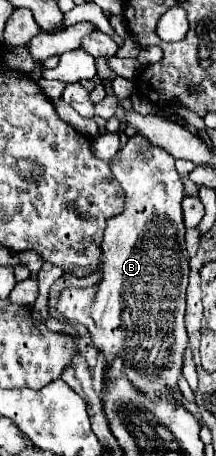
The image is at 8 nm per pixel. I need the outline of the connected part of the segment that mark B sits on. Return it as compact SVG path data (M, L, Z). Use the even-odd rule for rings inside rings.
M133 136L128 138L128 144L118 152L118 156L114 158L114 164L112 164L112 172L116 176L116 180L120 182L120 186L124 188L126 192L126 204L124 204L124 212L118 214L118 216L112 216L108 222L106 222L106 230L104 230L104 240L102 240L102 278L98 284L94 284L92 288L76 288L76 286L70 286L70 288L64 288L58 296L58 302L56 302L56 312L60 314L60 318L68 324L82 324L88 328L90 332L90 340L92 340L92 346L104 354L104 368L108 368L108 364L112 364L112 360L116 356L124 358L124 374L128 376L128 380L132 384L136 384L136 388L140 388L140 392L148 392L148 396L164 396L164 400L172 400L176 406L182 406L176 398L174 398L174 388L178 386L178 380L182 376L182 364L184 364L184 350L188 346L188 334L186 334L186 326L184 326L184 310L186 310L186 286L188 286L188 272L190 272L190 266L188 266L188 252L186 252L186 242L184 242L184 234L186 234L186 228L184 228L184 222L182 222L182 190L184 190L184 184L180 182L180 176L178 172L174 170L174 157L166 152L164 149L151 146L147 141L138 142L138 138Z

